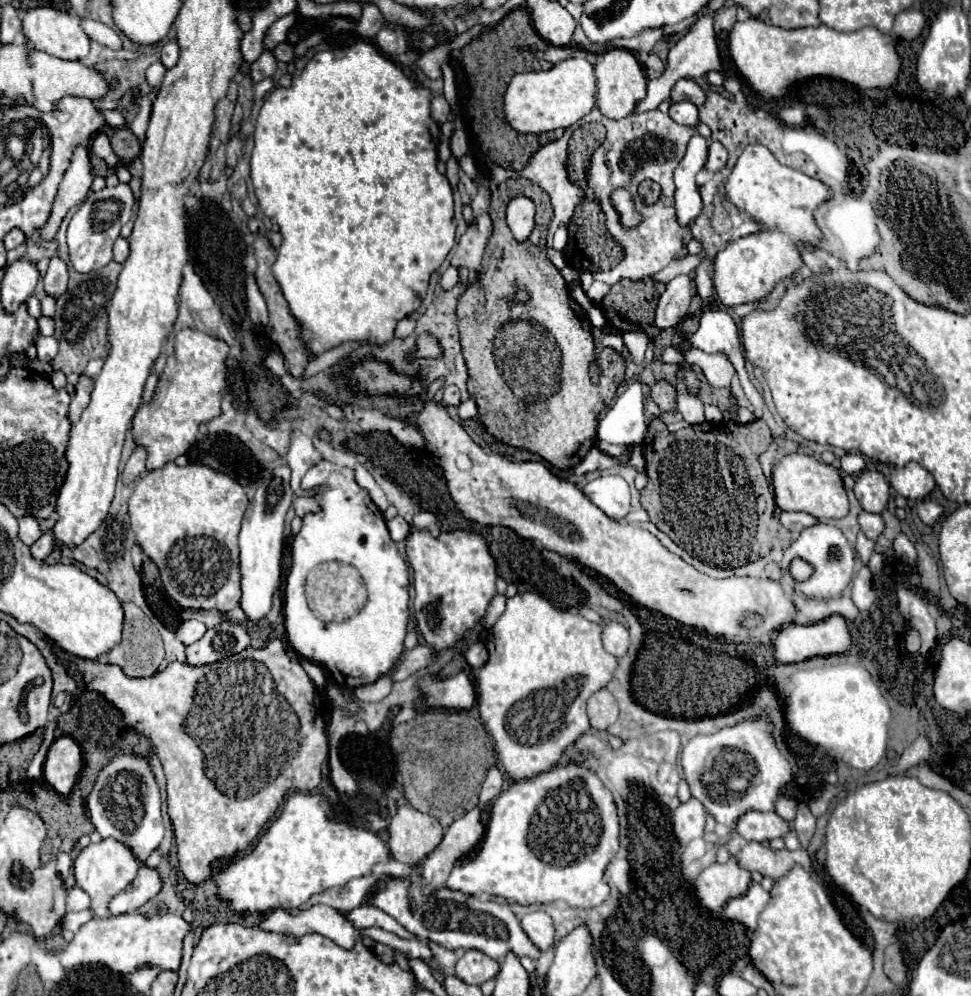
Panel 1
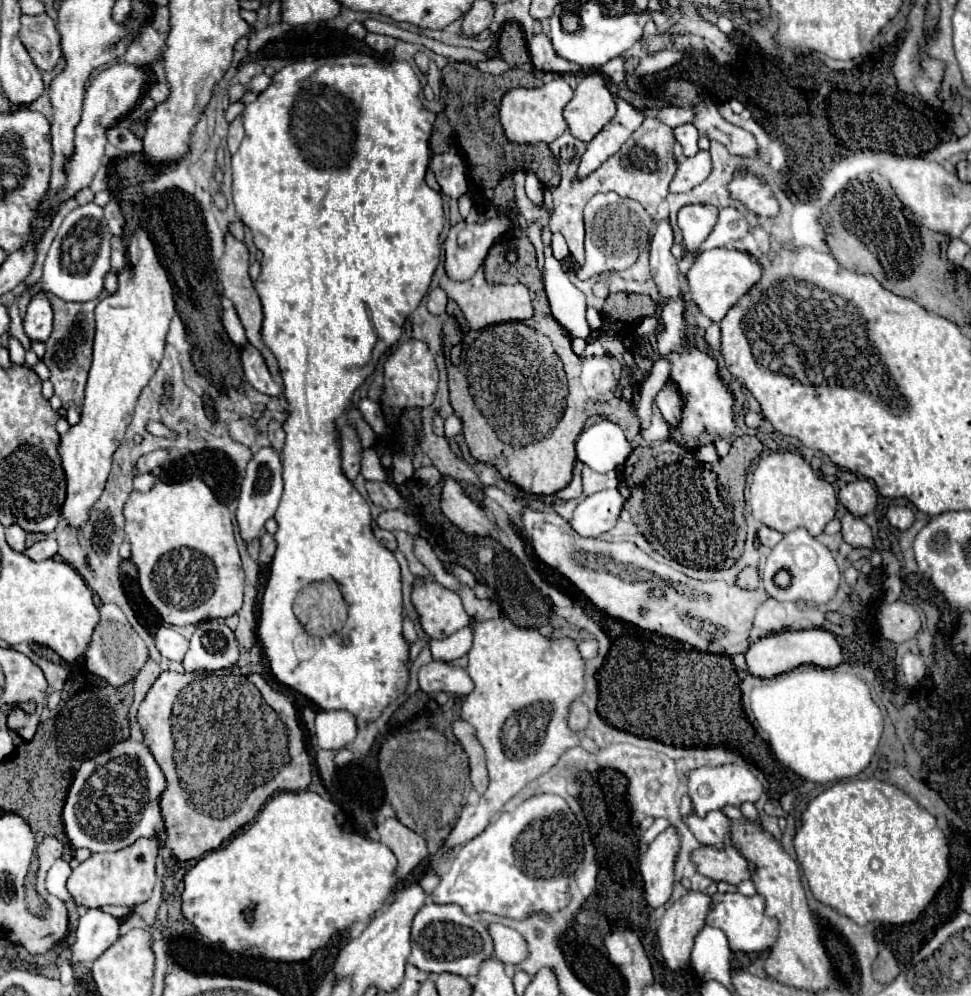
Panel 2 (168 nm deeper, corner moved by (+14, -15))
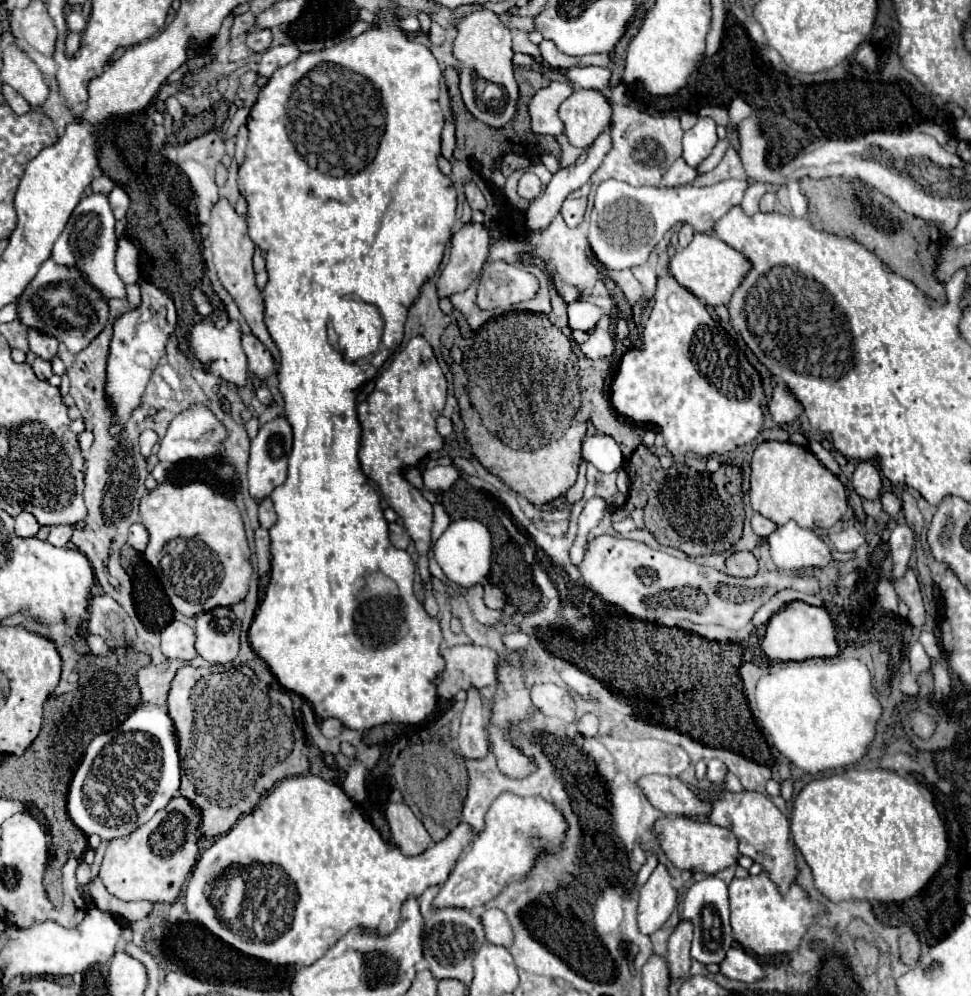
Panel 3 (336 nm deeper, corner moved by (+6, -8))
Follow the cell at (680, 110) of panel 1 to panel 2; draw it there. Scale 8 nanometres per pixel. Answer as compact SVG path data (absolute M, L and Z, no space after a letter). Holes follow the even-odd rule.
M680 124L674 128L674 138L682 144L684 156L694 156L698 152L698 130L692 124Z

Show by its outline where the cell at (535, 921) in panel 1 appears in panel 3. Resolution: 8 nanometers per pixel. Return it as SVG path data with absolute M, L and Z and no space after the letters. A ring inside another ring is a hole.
M486 909L480 915L480 923L484 927L486 941L494 945L504 945L504 947L510 945L514 935L510 933L510 923L506 921L506 915L500 909Z

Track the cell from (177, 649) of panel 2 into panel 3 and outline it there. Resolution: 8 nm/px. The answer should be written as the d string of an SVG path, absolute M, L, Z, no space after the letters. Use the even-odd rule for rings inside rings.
M172 621L164 631L162 631L162 653L168 659L182 659L182 661L192 661L198 653L194 649L194 629L182 621Z

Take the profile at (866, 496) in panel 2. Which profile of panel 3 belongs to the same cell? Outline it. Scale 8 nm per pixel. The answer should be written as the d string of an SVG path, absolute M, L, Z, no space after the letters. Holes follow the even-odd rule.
M860 461L852 475L852 487L864 499L878 499L882 489L882 479L878 469L868 461Z

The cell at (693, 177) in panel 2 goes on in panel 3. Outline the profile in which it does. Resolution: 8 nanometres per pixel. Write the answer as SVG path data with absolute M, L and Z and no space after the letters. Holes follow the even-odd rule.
M682 159L674 161L674 165L664 173L662 181L660 181L660 187L680 187L680 185L686 185L686 183L692 183L694 179L698 177L696 169L686 165Z

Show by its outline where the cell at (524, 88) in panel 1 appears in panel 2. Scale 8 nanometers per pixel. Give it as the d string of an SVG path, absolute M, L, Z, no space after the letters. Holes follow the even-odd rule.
M558 76L552 82L546 82L540 88L512 88L502 96L500 102L500 124L504 136L516 144L538 144L538 142L554 142L568 130L564 120L564 106L574 98L574 90L570 84Z

